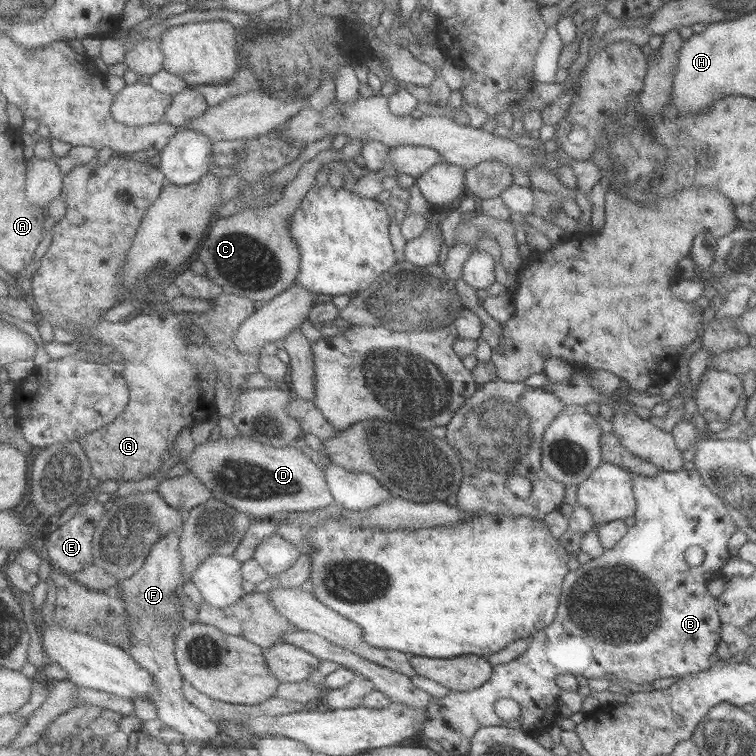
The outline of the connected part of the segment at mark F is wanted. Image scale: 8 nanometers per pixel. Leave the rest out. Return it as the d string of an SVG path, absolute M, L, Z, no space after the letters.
M179 530L162 536L162 539L154 544L141 570L130 579L120 581L119 587L124 594L128 610L128 625L135 637L135 644L126 651L139 666L153 675L157 683L158 689L152 694L152 701L157 705L158 718L167 726L182 732L186 742L195 741L201 748L217 748L223 730L206 712L189 702L185 694L185 678L175 654L175 634L180 630L180 624L176 620L182 618L176 592L186 582L182 563L184 556L180 550L181 539L182 533Z

